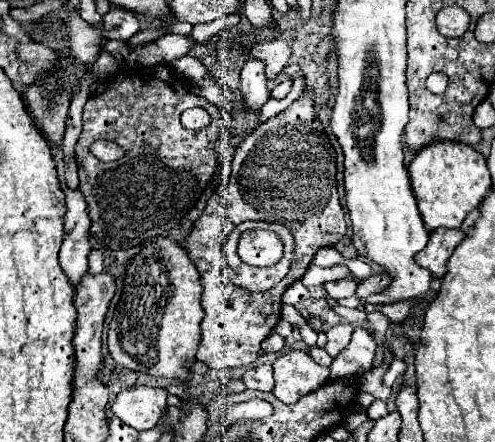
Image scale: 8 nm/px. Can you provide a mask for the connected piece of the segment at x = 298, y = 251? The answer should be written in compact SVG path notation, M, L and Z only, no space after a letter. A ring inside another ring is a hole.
M303 88L301 96L287 106L283 112L279 112L275 118L259 124L253 134L249 134L235 150L231 166L229 166L229 176L227 182L221 184L215 194L207 200L207 206L203 214L197 218L187 242L185 250L191 256L193 264L197 266L201 274L201 286L203 286L203 296L201 296L201 306L205 312L205 318L201 322L201 344L197 350L197 360L205 362L213 370L229 370L237 366L249 366L259 358L261 352L261 342L271 334L275 324L281 318L281 294L285 288L293 282L297 282L305 270L309 268L315 252L319 248L331 248L335 246L343 236L345 236L345 212L339 204L337 198L337 188L335 188L335 148L331 146L323 124L317 118L315 112L315 92L309 88ZM245 220L271 220L287 226L291 234L295 236L295 260L291 264L289 274L281 280L281 284L273 286L271 290L265 292L249 292L245 288L237 288L225 280L225 256L221 256L221 244L227 240L229 232L245 222Z

